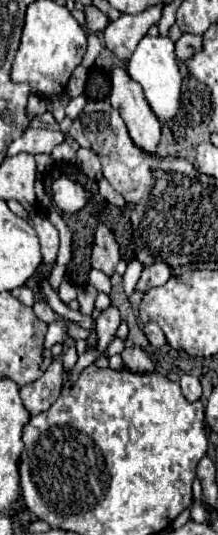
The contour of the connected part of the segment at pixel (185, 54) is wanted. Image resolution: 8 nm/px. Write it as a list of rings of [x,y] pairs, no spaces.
[[[183,33],[177,41],[175,41],[175,55],[179,61],[189,59],[195,51],[201,49],[201,37],[199,35],[191,35],[191,33]]]

